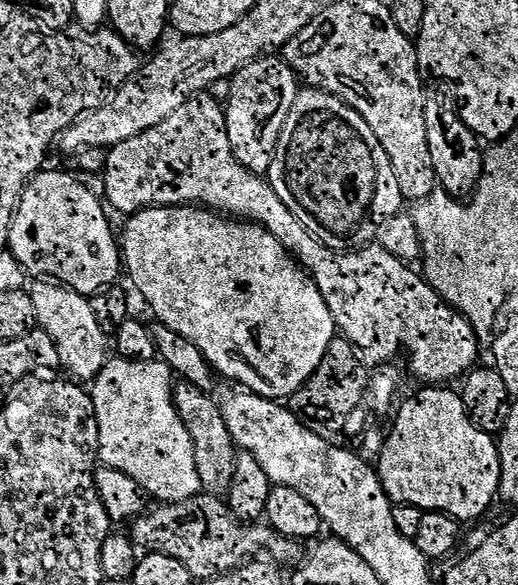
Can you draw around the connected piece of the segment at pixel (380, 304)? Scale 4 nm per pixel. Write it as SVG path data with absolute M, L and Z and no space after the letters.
M204 93L187 99L182 106L174 109L174 113L170 113L170 117L166 117L166 121L154 125L154 129L146 129L146 133L138 133L138 137L130 137L130 141L122 141L111 148L102 172L103 198L110 207L112 202L113 209L121 211L124 217L131 217L145 207L199 205L240 221L251 220L257 227L266 229L311 275L318 285L318 293L322 293L326 301L326 309L330 309L334 317L339 334L356 348L358 361L362 361L364 367L375 369L390 362L399 351L404 351L409 369L421 379L421 384L448 385L451 379L459 380L477 366L476 354L480 351L481 340L468 318L446 302L419 270L412 271L416 269L386 253L386 249L369 245L357 247L355 251L332 251L324 247L322 241L314 238L296 220L294 213L290 213L290 209L278 201L278 193L274 193L267 178L247 171L237 162L228 141L224 112L221 104Z

